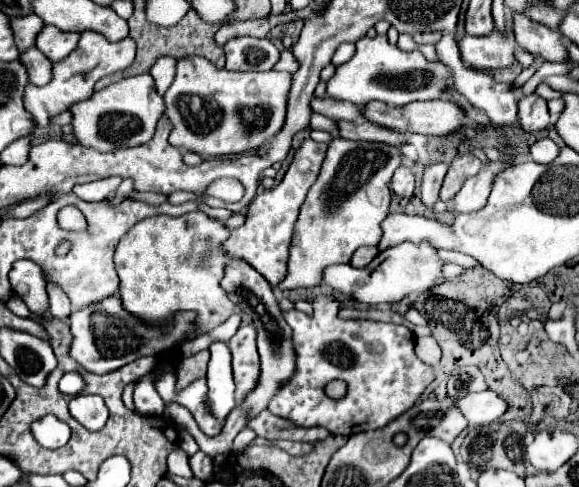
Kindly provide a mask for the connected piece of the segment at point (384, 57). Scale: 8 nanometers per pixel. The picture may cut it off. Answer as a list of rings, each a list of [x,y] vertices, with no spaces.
[[[376,35],[374,39],[362,37],[360,41],[356,41],[356,55],[348,63],[336,69],[336,75],[328,81],[328,95],[334,99],[350,101],[358,107],[364,107],[370,101],[382,101],[390,107],[406,107],[408,103],[414,103],[414,101],[430,101],[430,99],[442,97],[450,79],[452,79],[452,73],[444,63],[428,61],[420,51],[402,51],[396,45],[392,45],[386,35]]]

